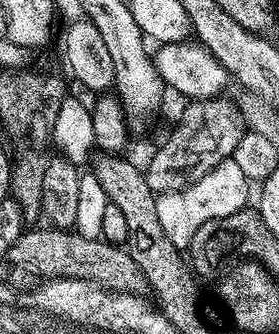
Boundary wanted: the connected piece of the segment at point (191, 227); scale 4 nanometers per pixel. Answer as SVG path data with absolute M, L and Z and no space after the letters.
M233 156L225 158L212 168L196 184L171 194L157 195L156 216L160 216L160 224L164 227L164 236L176 244L176 248L185 251L189 247L192 236L200 229L200 224L208 224L208 220L216 220L224 216L232 216L232 212L247 209L252 182L244 176L243 171Z

